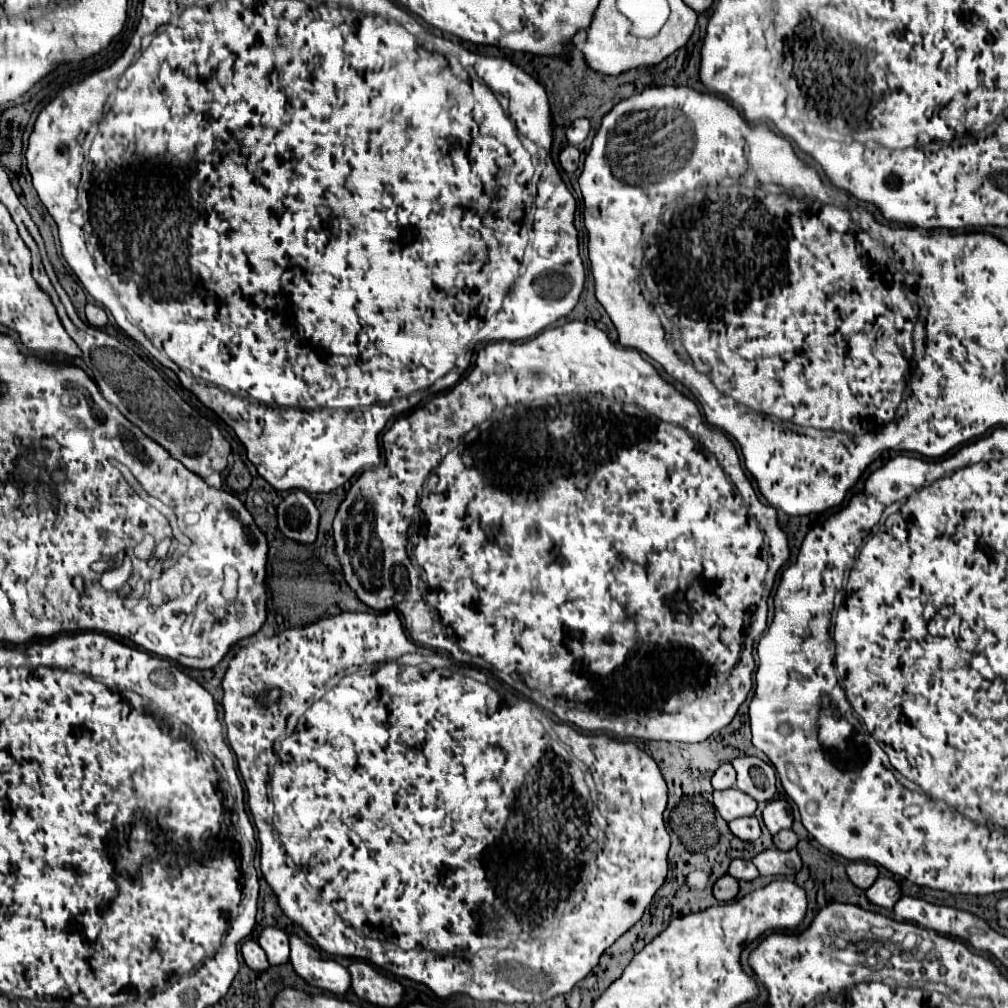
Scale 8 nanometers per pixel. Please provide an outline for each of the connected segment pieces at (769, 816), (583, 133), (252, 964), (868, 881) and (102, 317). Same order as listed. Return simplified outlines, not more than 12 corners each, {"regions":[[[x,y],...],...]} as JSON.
{"regions":[[[773,800],[763,810],[771,834],[791,828],[793,816],[785,800]],[[577,118],[567,128],[567,140],[579,146],[589,136],[587,118]],[[255,940],[243,942],[241,954],[253,970],[269,968],[267,956]],[[853,862],[847,876],[857,888],[867,890],[879,878],[869,862]],[[97,304],[85,306],[91,326],[105,326],[107,314]]]}

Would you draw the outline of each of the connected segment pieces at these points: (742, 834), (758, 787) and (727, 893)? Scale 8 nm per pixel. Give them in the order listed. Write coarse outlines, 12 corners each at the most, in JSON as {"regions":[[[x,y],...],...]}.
{"regions":[[[755,816],[729,822],[731,832],[745,842],[761,836]],[[757,756],[731,760],[737,788],[757,802],[775,796],[777,774]],[[729,874],[721,876],[713,886],[715,898],[733,900],[739,882]]]}

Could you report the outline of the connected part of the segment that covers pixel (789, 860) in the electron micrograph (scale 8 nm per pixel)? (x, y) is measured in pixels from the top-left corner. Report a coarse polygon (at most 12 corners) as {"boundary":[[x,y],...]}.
{"boundary":[[797,850],[759,852],[753,864],[763,876],[791,876],[801,870]]}

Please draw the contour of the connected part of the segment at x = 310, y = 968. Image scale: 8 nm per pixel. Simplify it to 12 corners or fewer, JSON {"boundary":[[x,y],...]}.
{"boundary":[[289,936],[291,964],[307,984],[333,994],[351,986],[349,972]]}

